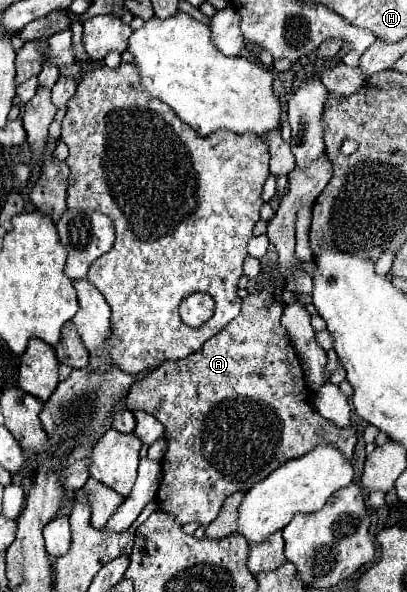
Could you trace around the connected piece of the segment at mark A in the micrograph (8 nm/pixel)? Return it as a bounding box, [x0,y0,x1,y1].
[126,292,356,526]

